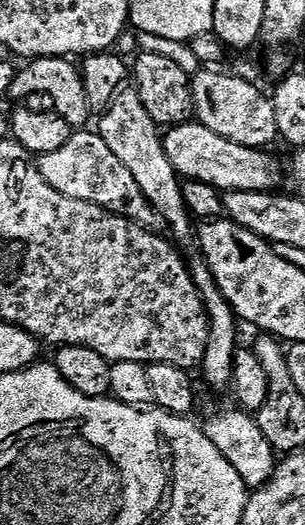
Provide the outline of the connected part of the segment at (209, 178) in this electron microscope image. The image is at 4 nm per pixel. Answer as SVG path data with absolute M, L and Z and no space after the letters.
M190 120L184 126L174 126L164 135L167 160L182 179L212 186L217 192L260 191L269 192L277 182L277 166L268 158L264 149L252 150L223 140L216 130Z

